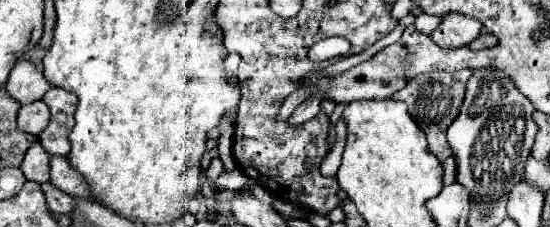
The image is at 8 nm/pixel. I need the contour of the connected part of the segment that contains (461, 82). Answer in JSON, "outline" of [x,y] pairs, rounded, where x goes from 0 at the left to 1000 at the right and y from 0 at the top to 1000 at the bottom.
{"outline":[[[836,308],[825,326],[811,326],[811,317],[789,317],[782,335],[760,335],[749,344],[738,388],[731,388],[724,414],[716,414],[713,432],[731,441],[742,458],[742,493],[753,520],[753,537],[760,537],[764,573],[775,590],[775,608],[782,608],[778,652],[782,670],[807,714],[811,696],[818,696],[818,643],[811,626],[811,573],[815,555],[825,537],[825,520],[836,493],[836,458],[844,441],[844,396],[847,396],[847,361],[858,335],[858,308]]]}

